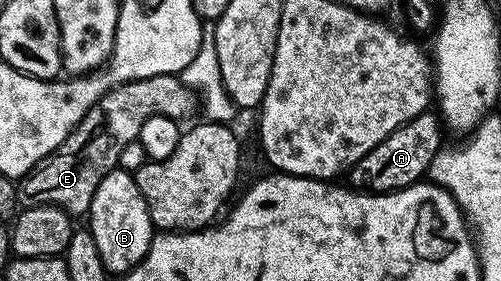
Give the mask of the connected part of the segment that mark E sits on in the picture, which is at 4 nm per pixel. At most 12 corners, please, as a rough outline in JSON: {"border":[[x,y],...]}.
{"border":[[177,75],[101,96],[18,184],[28,208],[74,218],[153,116],[179,122],[195,93]]}

